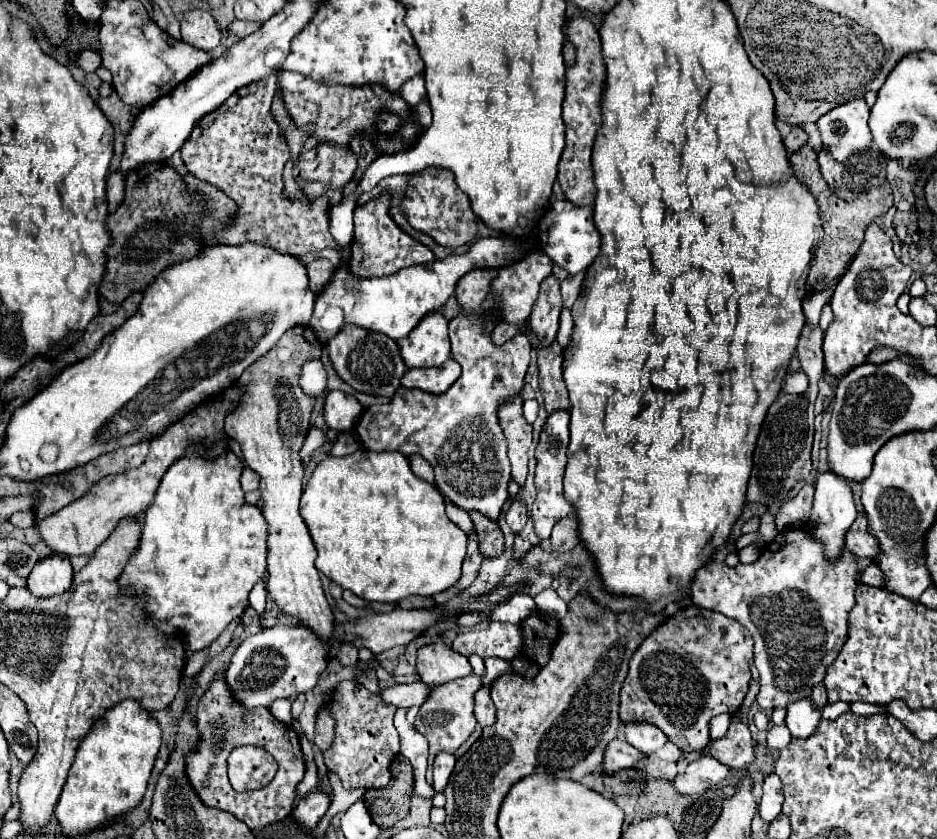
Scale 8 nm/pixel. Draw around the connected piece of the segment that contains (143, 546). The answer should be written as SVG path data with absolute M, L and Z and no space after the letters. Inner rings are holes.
M231 450L227 454L221 454L221 458L217 458L217 460L207 460L207 458L199 456L199 454L187 454L181 460L175 460L169 466L169 470L165 472L165 476L163 476L163 480L159 484L159 490L155 494L153 504L145 512L139 550L133 554L131 562L125 566L123 578L119 580L129 592L133 592L133 594L145 594L147 596L147 610L151 612L151 618L155 618L155 622L169 624L173 628L183 630L187 634L187 648L193 650L193 652L209 646L227 628L229 622L237 620L243 614L243 610L249 606L249 602L247 602L249 592L267 574L267 520L263 518L263 510L259 506L253 506L253 504L245 502L243 488L241 488L241 482L239 482L243 468L245 468L245 462L235 452L231 452Z

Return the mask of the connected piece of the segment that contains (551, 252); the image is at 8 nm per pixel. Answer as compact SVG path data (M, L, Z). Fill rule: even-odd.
M567 200L553 202L547 208L547 212L537 224L537 236L541 250L569 274L587 270L595 260L595 256L599 254L601 246L601 234L599 230L595 230L593 224L593 206L575 206L573 202Z

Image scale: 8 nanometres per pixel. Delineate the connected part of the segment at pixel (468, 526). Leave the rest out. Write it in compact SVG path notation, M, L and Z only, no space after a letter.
M445 498L445 506L447 506L447 516L449 516L459 528L463 528L467 534L473 532L473 522L471 522L471 518L469 518L469 514L467 514L465 510L459 510L459 506L447 502L447 498Z

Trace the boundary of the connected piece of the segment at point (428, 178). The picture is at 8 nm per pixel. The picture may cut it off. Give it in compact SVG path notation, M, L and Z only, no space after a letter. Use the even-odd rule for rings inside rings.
M427 168L421 174L411 176L407 196L403 200L405 214L409 218L409 224L415 230L421 230L435 238L437 244L457 248L463 244L469 244L475 240L477 234L477 216L471 210L471 202L467 194L463 194L449 170L443 168Z

